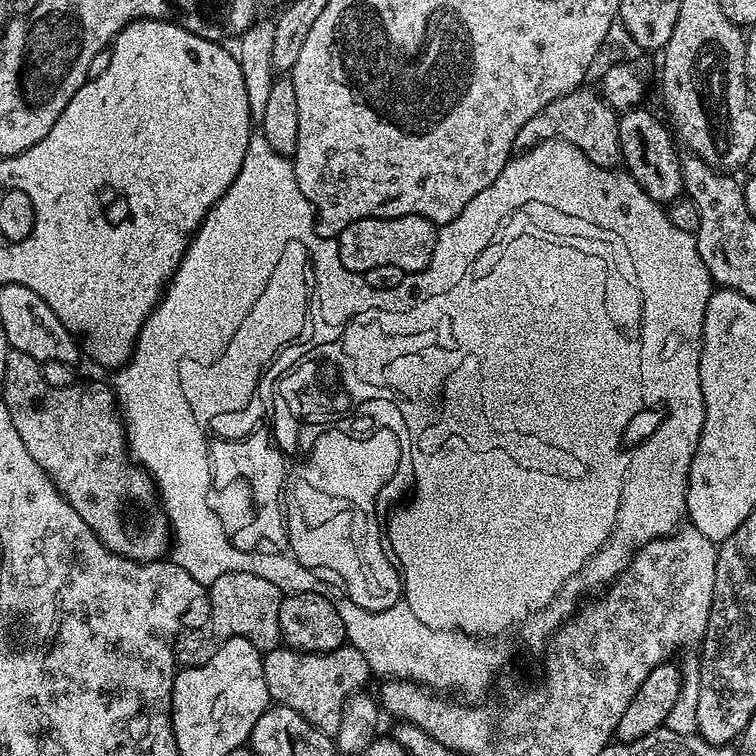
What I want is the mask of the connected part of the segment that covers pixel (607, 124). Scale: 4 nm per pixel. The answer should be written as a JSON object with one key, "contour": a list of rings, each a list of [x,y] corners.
{"contour":[[[581,86],[575,92],[567,92],[562,98],[552,100],[538,116],[530,118],[522,130],[518,130],[517,145],[531,150],[543,140],[569,140],[578,146],[594,162],[603,168],[615,169],[621,163],[620,139],[618,138],[618,113],[604,101],[599,91]]]}

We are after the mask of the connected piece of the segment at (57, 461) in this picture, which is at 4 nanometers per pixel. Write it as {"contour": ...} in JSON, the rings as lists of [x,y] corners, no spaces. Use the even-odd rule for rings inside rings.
{"contour":[[[9,351],[6,358],[6,382],[2,385],[2,402],[10,410],[10,418],[22,443],[30,453],[30,458],[46,470],[54,486],[68,499],[70,506],[78,510],[82,522],[114,554],[131,560],[162,560],[170,548],[170,529],[168,517],[158,504],[158,485],[151,475],[135,463],[128,450],[126,425],[116,402],[116,394],[107,383],[81,384],[61,388],[50,387],[43,378],[39,360],[30,358],[30,354]]]}

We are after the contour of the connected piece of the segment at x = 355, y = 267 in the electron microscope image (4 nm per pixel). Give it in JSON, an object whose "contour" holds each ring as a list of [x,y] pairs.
{"contour":[[[399,216],[398,218],[366,218],[346,226],[335,241],[342,266],[346,270],[363,274],[376,266],[398,266],[405,274],[420,272],[434,258],[437,225],[421,216]]]}

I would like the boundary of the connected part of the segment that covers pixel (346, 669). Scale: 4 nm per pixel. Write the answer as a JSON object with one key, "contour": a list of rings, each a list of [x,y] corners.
{"contour":[[[281,646],[263,653],[262,659],[269,697],[279,707],[302,714],[306,722],[330,737],[335,737],[342,723],[347,700],[359,693],[370,677],[363,648],[345,646],[332,652],[298,652],[295,648]]]}

